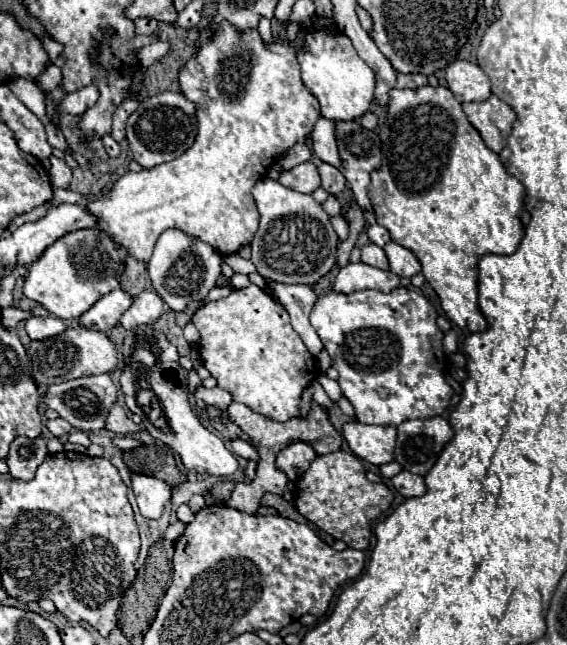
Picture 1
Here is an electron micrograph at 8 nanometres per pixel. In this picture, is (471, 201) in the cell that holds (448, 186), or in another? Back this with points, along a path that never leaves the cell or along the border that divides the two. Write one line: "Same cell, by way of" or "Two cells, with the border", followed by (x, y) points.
Same cell, by way of (462, 181)

